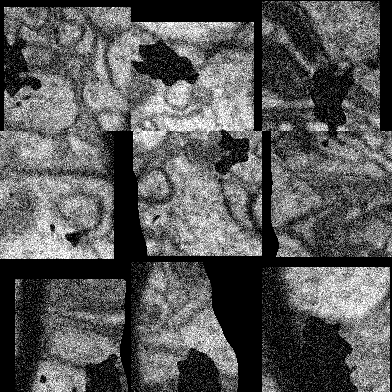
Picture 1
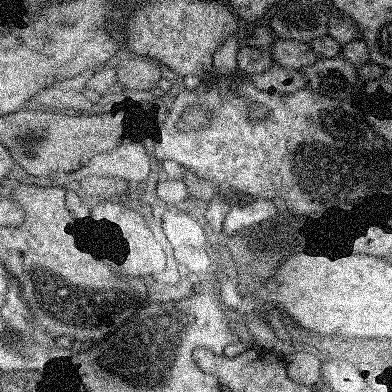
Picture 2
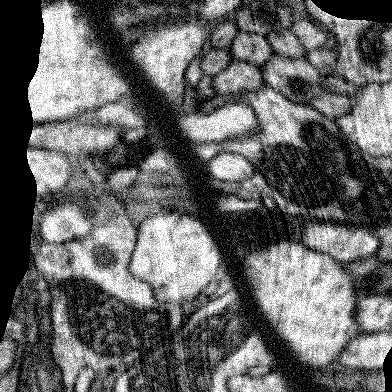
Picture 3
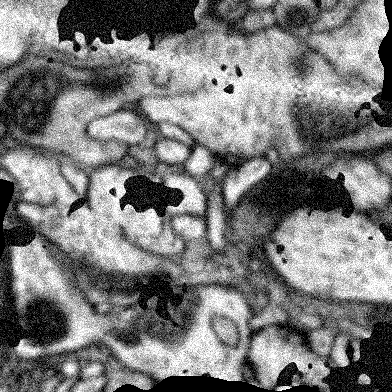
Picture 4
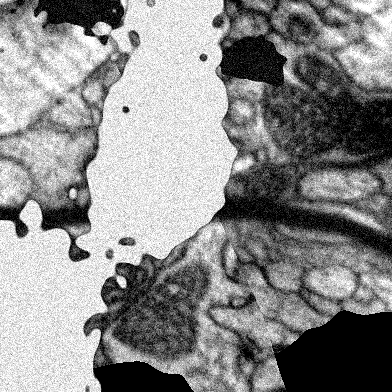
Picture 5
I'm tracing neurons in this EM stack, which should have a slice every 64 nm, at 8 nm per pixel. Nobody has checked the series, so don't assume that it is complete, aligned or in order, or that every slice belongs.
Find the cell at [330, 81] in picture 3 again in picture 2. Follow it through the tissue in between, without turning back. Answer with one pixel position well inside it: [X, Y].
[370, 71]

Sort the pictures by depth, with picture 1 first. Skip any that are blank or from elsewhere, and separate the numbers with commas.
1, 4, 2, 5, 3

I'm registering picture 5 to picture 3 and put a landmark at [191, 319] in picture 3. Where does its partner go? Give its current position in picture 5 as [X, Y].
[161, 272]

